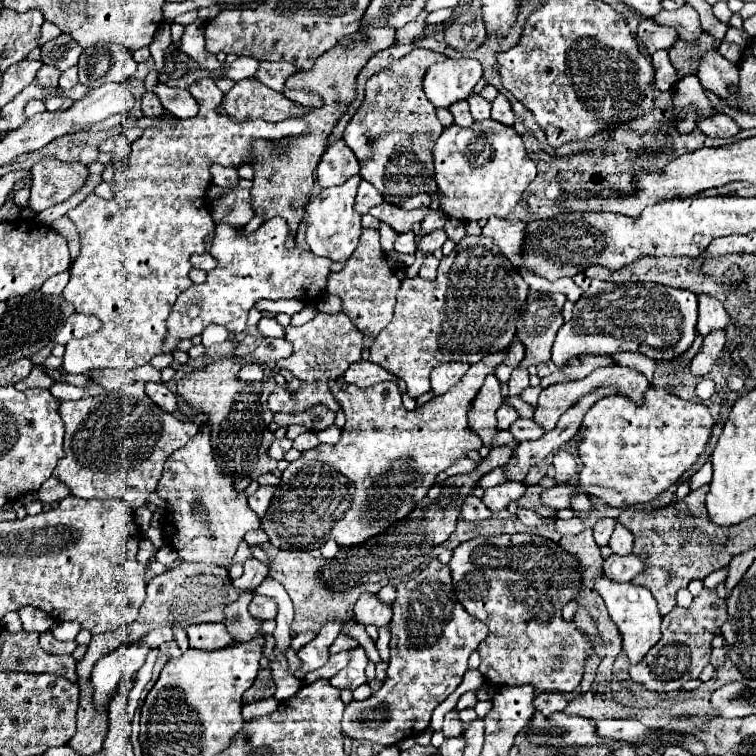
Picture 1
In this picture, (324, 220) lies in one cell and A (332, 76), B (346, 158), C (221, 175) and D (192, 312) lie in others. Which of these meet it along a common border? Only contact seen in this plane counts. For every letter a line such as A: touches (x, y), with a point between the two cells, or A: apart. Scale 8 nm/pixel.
A: touches (303, 209)
B: touches (341, 184)
C: apart
D: touches (320, 255)

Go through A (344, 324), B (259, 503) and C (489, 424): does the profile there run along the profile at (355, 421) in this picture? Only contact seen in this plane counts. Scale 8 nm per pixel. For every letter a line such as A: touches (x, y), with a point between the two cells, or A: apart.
A: touches (332, 393)
B: touches (270, 502)
C: touches (471, 409)

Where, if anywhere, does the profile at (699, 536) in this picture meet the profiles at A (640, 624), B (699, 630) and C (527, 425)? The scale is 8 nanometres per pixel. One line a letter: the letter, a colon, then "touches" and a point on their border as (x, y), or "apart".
A: touches (652, 595)
B: touches (669, 610)
C: apart

